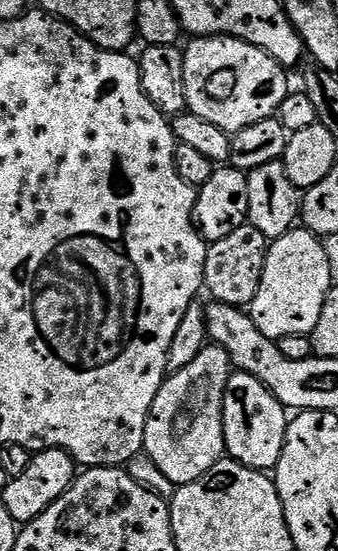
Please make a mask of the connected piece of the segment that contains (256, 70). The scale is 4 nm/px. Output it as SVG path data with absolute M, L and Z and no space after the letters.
M200 35L189 40L190 44L185 44L182 56L184 57L184 93L186 94L186 110L191 111L196 117L204 117L204 121L209 121L212 125L216 125L216 129L224 129L231 133L244 129L248 125L256 125L256 121L264 121L265 119L275 118L280 109L280 105L284 101L284 97L290 94L292 84L286 80L287 68L282 66L273 59L269 53L263 51L261 47L252 45L246 40L235 39L230 35Z

